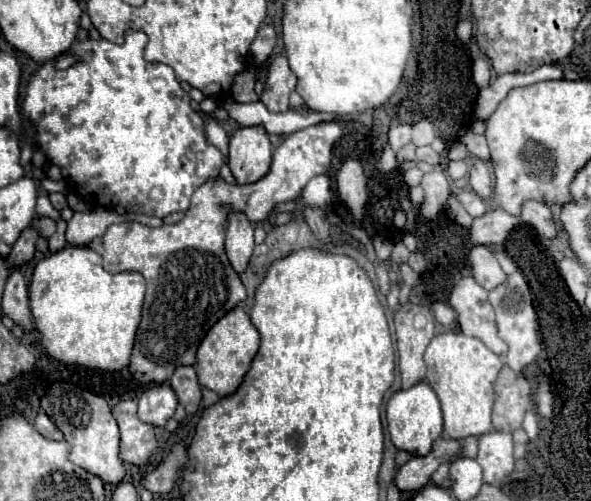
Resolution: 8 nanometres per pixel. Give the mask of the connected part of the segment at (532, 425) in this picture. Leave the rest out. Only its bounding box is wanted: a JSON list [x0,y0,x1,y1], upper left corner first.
[523,411,539,439]

